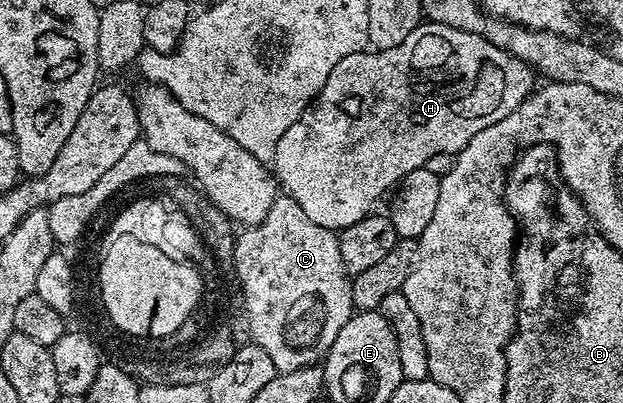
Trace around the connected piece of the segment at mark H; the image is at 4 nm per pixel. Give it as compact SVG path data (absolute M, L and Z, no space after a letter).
M422 21L397 47L386 50L374 49L372 52L364 49L343 56L343 60L339 60L339 64L335 64L335 68L331 68L331 76L327 76L327 84L323 84L317 97L309 103L309 109L301 113L299 120L295 120L295 124L291 124L291 128L287 128L287 132L283 132L283 140L279 140L279 148L275 148L275 160L271 163L271 170L280 189L288 197L295 199L299 208L303 208L303 212L307 212L307 217L315 220L315 224L334 232L346 230L348 226L355 224L355 220L363 220L366 214L376 207L373 205L384 196L385 190L392 191L401 178L407 176L407 172L422 169L428 163L425 161L432 154L449 154L448 156L460 154L461 149L471 140L471 136L483 132L483 128L487 128L491 124L503 120L503 116L515 112L515 108L519 106L521 101L533 93L535 89L533 78L535 79L535 71L529 63L523 61L522 58L516 58L511 52L491 44L483 36L479 36L475 32L451 28L442 22Z

